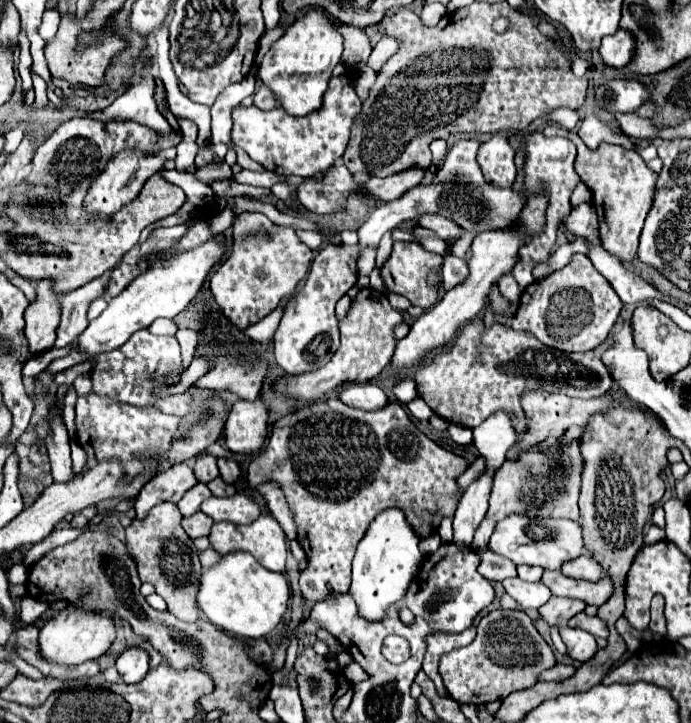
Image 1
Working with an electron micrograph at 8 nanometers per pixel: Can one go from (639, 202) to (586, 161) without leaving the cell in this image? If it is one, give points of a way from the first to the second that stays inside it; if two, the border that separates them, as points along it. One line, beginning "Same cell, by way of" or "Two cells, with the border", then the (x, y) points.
Same cell, by way of (624, 186)

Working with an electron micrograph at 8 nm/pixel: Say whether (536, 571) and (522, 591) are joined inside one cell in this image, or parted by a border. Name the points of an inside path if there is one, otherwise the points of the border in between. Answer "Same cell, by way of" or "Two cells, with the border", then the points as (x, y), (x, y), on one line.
Two cells, with the border (518, 577), (521, 578), (521, 580), (526, 580), (527, 582), (532, 583), (541, 581)

